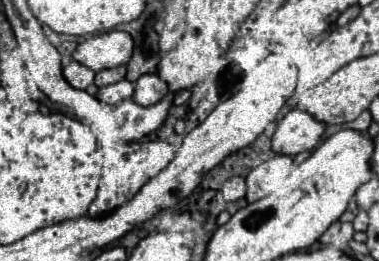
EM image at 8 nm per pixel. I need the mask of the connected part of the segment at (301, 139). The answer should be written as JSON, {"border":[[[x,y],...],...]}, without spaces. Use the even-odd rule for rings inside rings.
{"border":[[[289,111],[279,123],[271,137],[271,149],[275,153],[297,155],[301,151],[311,151],[325,131],[325,123],[319,123],[313,115],[305,111]]]}

